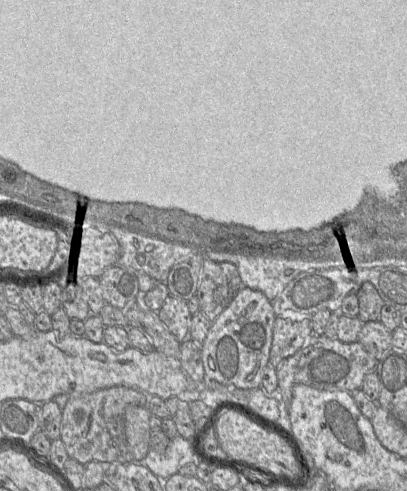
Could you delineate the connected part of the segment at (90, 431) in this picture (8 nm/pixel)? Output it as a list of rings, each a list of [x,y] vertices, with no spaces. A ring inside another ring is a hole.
[[[114,386],[98,390],[87,395],[70,395],[65,407],[62,409],[62,421],[60,429],[60,440],[70,458],[82,465],[97,461],[101,463],[130,463],[134,462],[134,456],[130,451],[125,430],[124,413],[130,406],[145,406],[147,394],[128,387]]]

